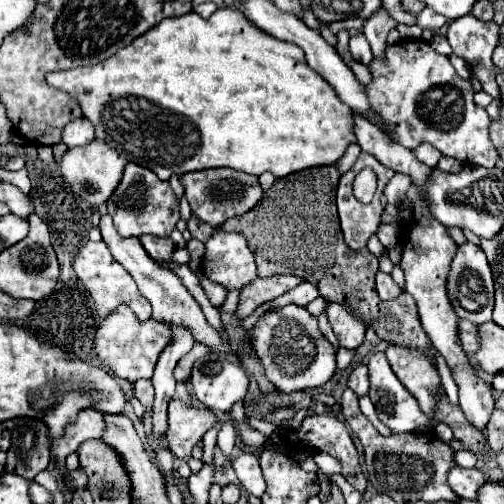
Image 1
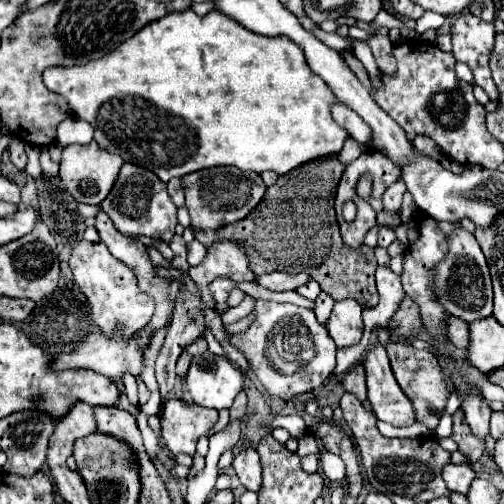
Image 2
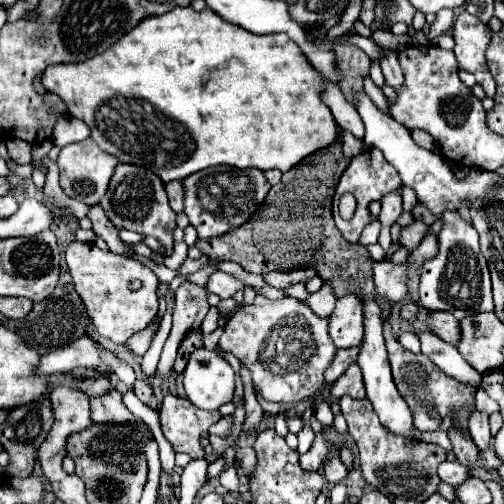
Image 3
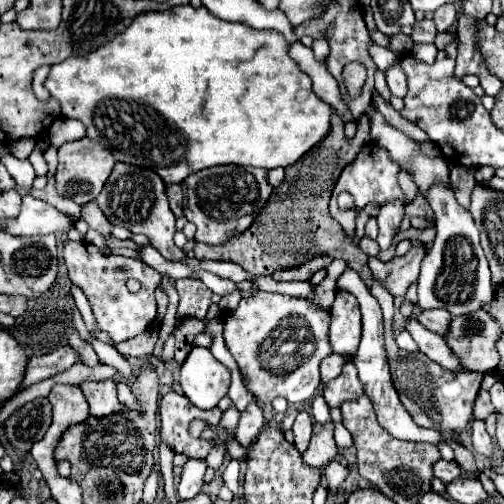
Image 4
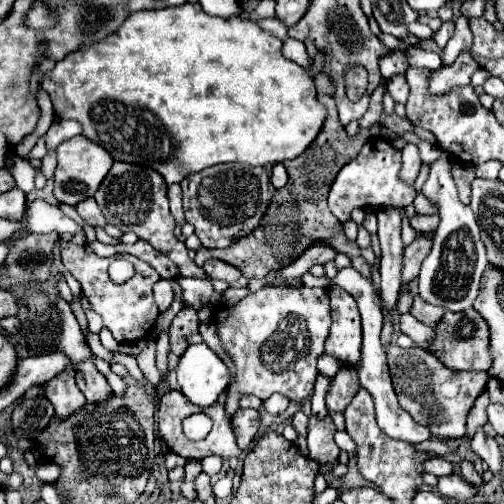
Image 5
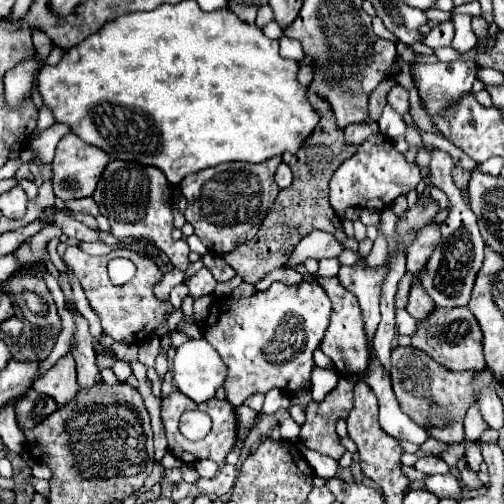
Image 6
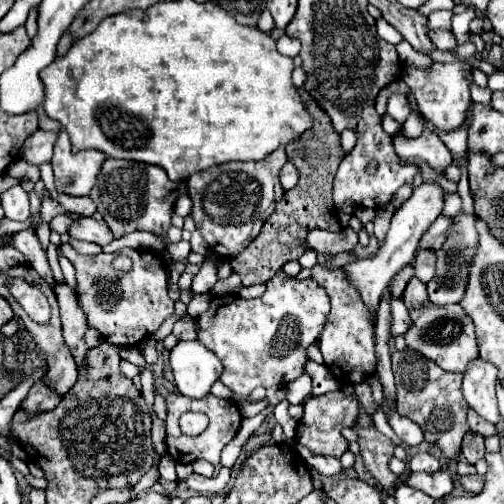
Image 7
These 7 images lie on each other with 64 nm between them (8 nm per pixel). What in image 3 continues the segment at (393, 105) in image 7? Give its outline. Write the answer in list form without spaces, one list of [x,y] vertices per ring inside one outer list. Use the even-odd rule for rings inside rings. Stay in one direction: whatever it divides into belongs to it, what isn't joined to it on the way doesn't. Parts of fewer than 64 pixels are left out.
[[[386,50],[380,66],[382,66],[382,74],[384,74],[384,78],[386,78],[386,84],[390,84],[394,90],[400,90],[402,84],[404,84],[404,74],[402,74],[402,68],[400,68],[400,64],[398,64],[396,52]]]

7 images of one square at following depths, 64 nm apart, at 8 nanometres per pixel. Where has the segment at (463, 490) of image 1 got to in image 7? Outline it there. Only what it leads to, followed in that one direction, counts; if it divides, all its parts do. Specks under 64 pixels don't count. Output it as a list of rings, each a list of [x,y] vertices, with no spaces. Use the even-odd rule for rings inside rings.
[[[418,452],[418,454],[410,456],[408,468],[414,470],[414,472],[422,472],[422,470],[424,472],[434,472],[434,470],[440,470],[440,462],[434,456],[430,456],[428,452]]]

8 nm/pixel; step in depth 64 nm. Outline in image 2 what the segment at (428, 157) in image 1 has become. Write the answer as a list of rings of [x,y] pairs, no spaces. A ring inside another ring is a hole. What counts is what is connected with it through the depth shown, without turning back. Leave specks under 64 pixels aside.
[[[416,136],[416,138],[414,138],[414,146],[416,146],[416,150],[418,150],[420,154],[428,154],[428,156],[432,156],[432,158],[436,158],[436,160],[442,158],[440,148],[438,148],[438,146],[434,144],[434,140],[430,140],[428,136]]]

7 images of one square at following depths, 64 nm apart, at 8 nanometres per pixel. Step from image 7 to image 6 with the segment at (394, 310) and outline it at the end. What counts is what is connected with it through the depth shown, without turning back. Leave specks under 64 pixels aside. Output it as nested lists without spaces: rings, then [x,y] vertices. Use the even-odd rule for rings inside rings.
[[[406,308],[396,310],[396,330],[398,334],[410,334],[416,330],[416,320],[406,312]]]

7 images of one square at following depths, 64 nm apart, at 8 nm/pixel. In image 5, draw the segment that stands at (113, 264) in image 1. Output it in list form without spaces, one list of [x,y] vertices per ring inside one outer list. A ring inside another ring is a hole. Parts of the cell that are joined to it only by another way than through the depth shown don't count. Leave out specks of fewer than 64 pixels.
[[[68,244],[62,250],[62,262],[64,266],[70,270],[70,274],[82,284],[84,294],[88,296],[92,308],[102,316],[104,326],[112,332],[112,336],[122,344],[122,342],[136,342],[140,338],[144,338],[144,334],[148,330],[152,330],[160,310],[152,298],[152,286],[154,282],[160,280],[160,274],[146,262],[142,262],[140,258],[132,256],[132,254],[116,254],[112,258],[100,258],[92,252],[86,250],[86,246],[76,246],[76,244]],[[112,258],[126,258],[134,264],[136,274],[124,282],[124,284],[112,284],[108,280],[108,262]]]

